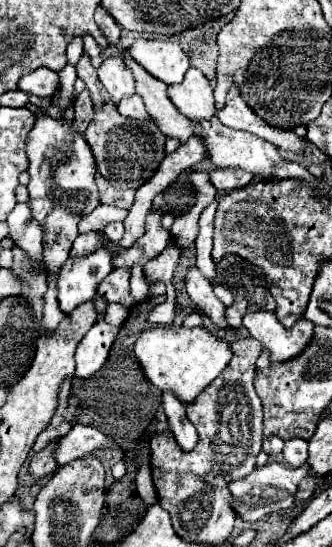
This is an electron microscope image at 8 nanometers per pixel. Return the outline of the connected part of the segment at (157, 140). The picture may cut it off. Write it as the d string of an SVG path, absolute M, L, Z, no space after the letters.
M84 51L80 61L76 63L76 71L78 77L86 83L92 101L94 101L94 109L96 115L92 119L92 123L88 125L84 137L88 139L88 145L92 147L92 153L96 155L96 167L98 173L106 179L110 179L110 183L114 187L126 189L126 187L134 187L138 189L144 181L148 181L152 177L152 173L156 173L160 161L166 157L166 135L158 131L156 123L144 119L144 121L134 121L134 119L124 119L120 115L120 125L116 125L116 107L114 105L104 105L104 85L100 83L96 69L92 65L90 55Z

